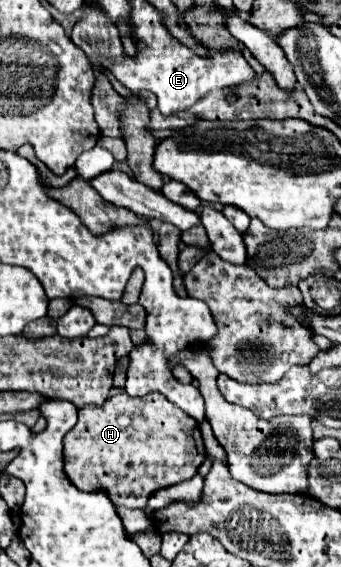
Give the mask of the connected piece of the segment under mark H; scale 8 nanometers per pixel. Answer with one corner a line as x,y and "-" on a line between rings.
125,392
120,396
127,410
122,412
120,406
114,406
114,396
107,399
102,406
88,404
78,412
78,424
64,438
64,470
74,486
80,490
106,488
116,506
128,508
146,508
146,500
152,492
188,480
196,474
198,466
204,462
204,442
200,436
200,450
194,434
198,432
198,422
182,412
176,404
166,400
162,394
146,394
142,397
130,397

